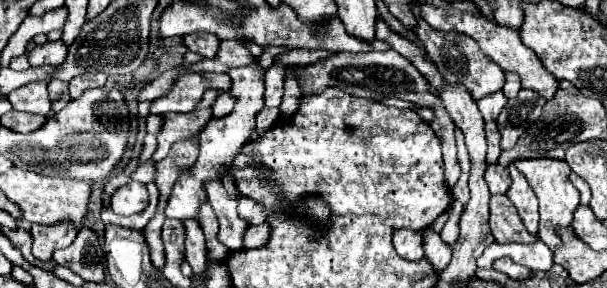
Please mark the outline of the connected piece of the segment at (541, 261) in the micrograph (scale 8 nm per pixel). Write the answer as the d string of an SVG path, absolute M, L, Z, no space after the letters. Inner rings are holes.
M492 242L484 254L478 258L478 266L480 268L490 268L494 260L498 258L512 258L514 262L530 268L530 270L546 270L550 268L554 262L552 262L552 252L550 248L544 244L544 242L536 242L534 246L524 246L524 244L498 244L498 242Z

